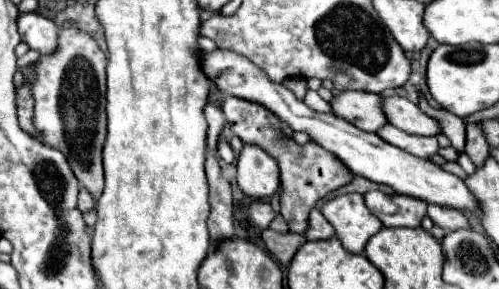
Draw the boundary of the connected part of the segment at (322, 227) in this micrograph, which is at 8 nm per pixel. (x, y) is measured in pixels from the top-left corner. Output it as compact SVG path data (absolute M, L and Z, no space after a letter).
M312 209L308 229L306 229L306 239L316 241L316 239L330 239L334 235L334 227L324 219L324 215L318 209Z

